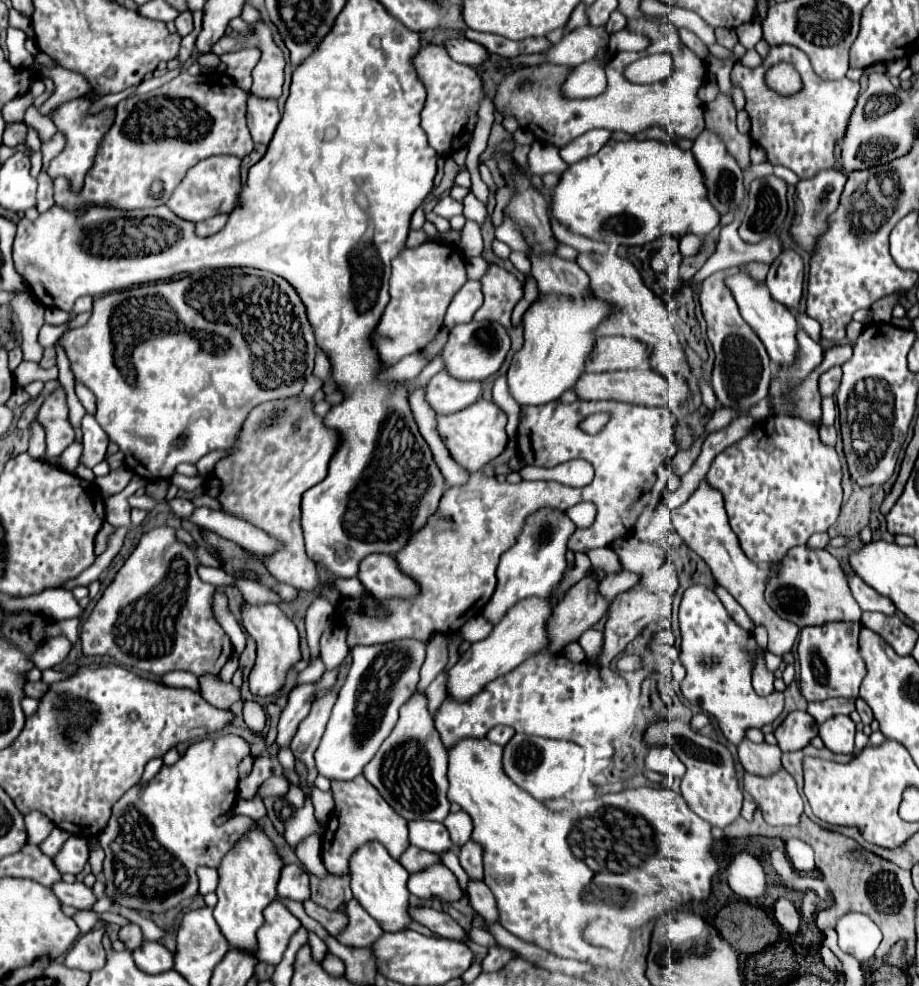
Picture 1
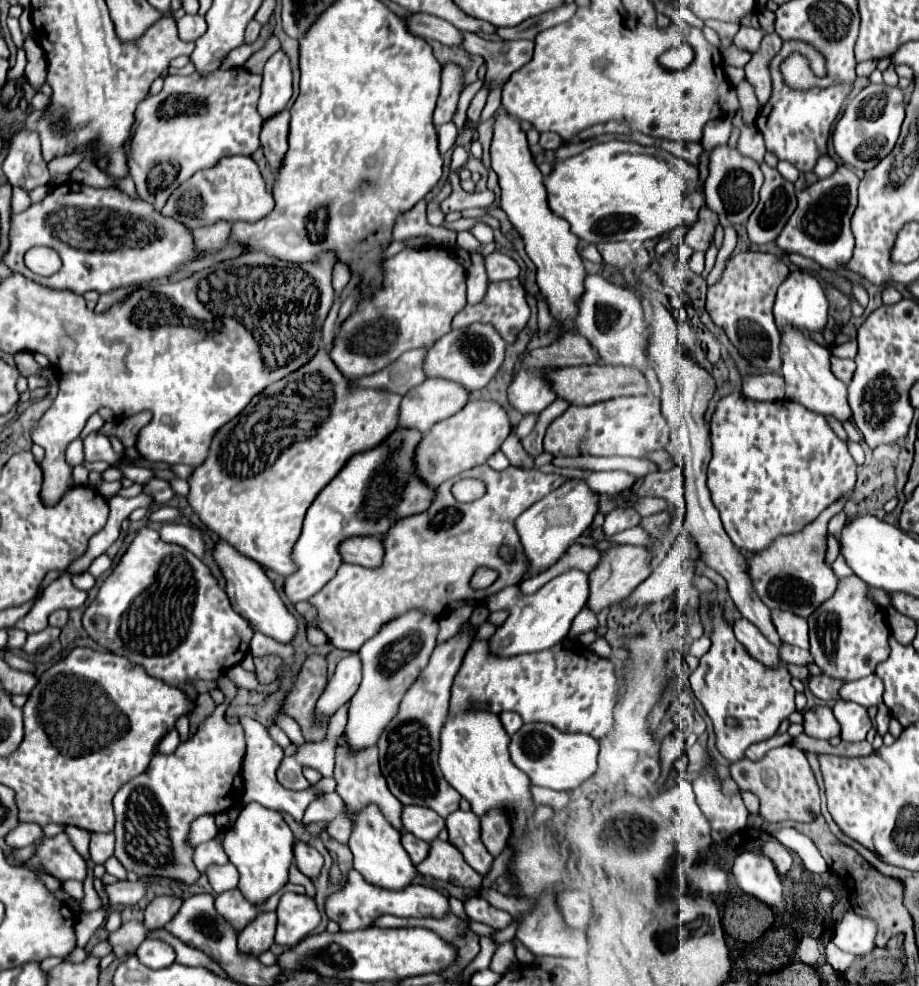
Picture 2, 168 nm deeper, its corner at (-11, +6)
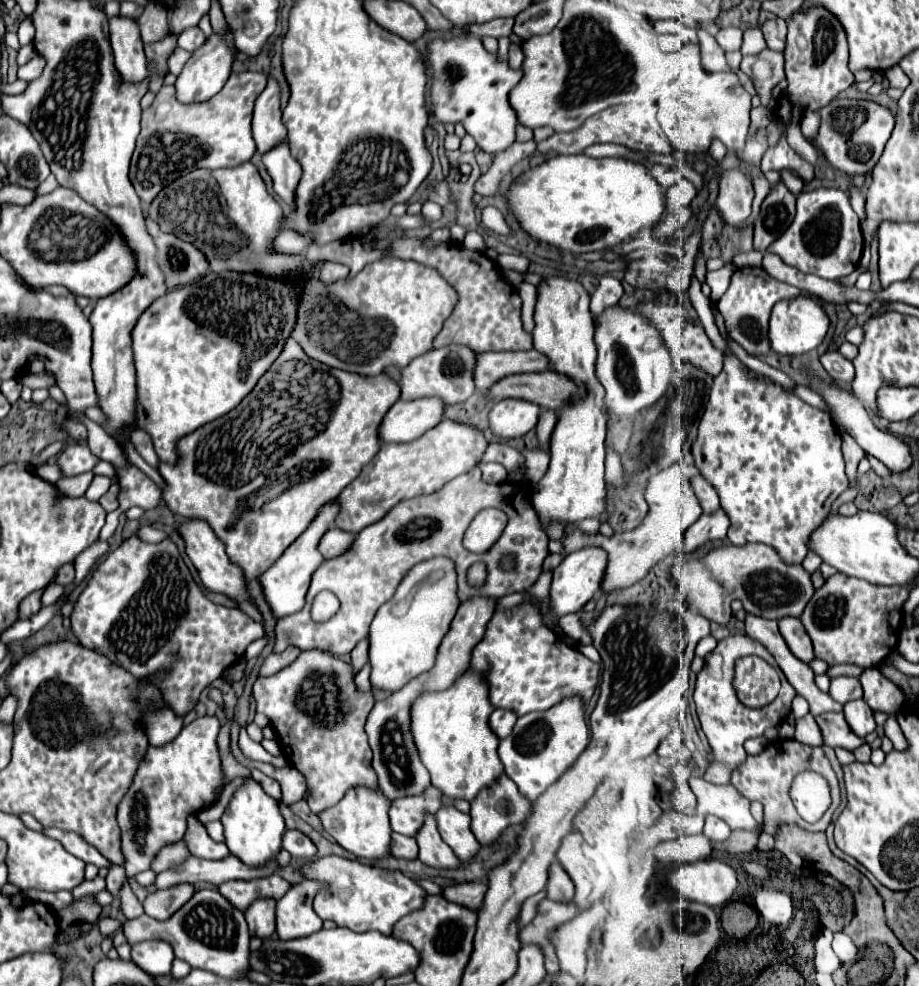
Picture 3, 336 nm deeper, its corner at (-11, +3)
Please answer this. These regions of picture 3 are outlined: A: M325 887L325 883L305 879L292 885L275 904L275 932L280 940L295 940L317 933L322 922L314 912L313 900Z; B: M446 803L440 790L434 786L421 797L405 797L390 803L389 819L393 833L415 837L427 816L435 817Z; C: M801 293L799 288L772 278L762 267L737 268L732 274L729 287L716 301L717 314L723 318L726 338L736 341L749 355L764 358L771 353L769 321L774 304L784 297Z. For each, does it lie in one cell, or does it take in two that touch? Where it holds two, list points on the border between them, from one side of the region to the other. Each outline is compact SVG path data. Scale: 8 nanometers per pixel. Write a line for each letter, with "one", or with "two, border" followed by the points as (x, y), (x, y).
A: one
B: one
C: one

